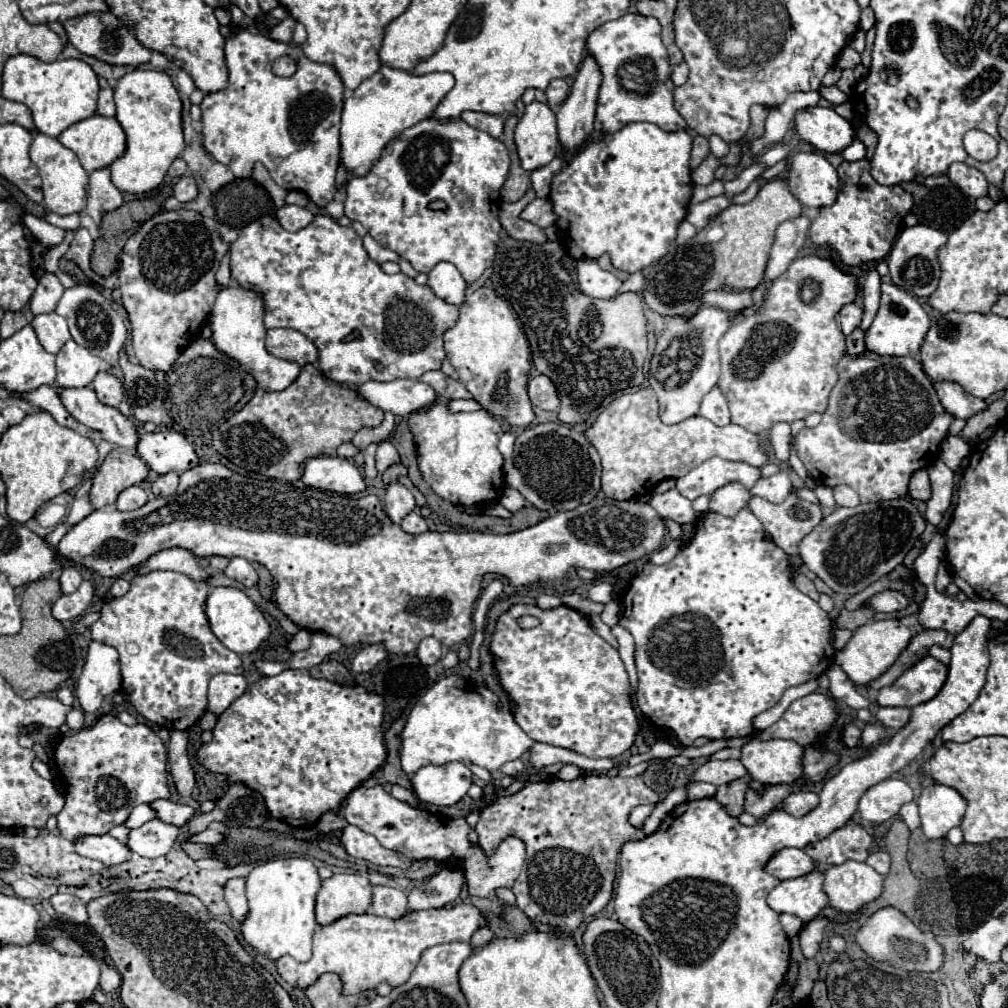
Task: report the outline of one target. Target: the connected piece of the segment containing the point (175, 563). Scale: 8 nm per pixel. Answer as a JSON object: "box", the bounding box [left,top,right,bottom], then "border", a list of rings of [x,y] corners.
{"box":[137,549,209,581],"border":[[[165,549],[155,553],[151,559],[147,559],[143,565],[137,567],[137,571],[141,575],[153,571],[153,569],[161,569],[161,571],[179,571],[195,581],[205,581],[209,577],[209,573],[197,563],[197,557],[193,553],[189,553],[187,549]]]}

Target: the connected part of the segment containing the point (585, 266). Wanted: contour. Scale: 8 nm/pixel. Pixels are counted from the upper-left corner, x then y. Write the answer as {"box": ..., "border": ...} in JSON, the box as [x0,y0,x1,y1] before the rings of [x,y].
{"box":[577,261,621,299],"border":[[[577,261],[577,285],[579,289],[597,299],[611,299],[619,293],[621,279],[609,271],[603,271],[595,261]]]}

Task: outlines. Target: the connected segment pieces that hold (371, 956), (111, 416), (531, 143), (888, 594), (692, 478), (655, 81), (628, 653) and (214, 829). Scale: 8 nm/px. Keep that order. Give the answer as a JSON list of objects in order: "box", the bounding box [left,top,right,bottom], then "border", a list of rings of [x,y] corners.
[{"box":[277,903,487,995],"border":[[[457,903],[443,909],[411,911],[399,919],[379,917],[379,915],[347,915],[339,917],[331,925],[319,925],[313,935],[313,957],[307,963],[297,963],[293,957],[285,955],[277,961],[279,975],[299,989],[307,989],[323,973],[337,973],[343,981],[343,995],[357,995],[367,989],[375,989],[379,983],[389,983],[399,987],[407,981],[419,955],[433,945],[451,941],[469,941],[471,935],[487,927],[487,917],[467,903]]]},{"box":[59,387,137,451],"border":[[[91,387],[61,389],[59,397],[65,409],[79,423],[93,431],[99,431],[99,435],[109,443],[135,451],[137,427],[131,423],[129,417],[121,415],[115,407],[103,405]]]},{"box":[515,101,559,171],"border":[[[533,101],[525,107],[525,115],[515,129],[515,145],[525,171],[551,163],[559,149],[555,113],[549,105]]]},{"box":[865,591,909,613],"border":[[[881,591],[881,593],[875,593],[873,597],[869,597],[865,603],[869,607],[873,607],[875,611],[883,611],[883,613],[901,611],[909,605],[907,597],[901,591]]]},{"box":[677,457,761,499],"border":[[[713,457],[699,467],[695,467],[685,477],[677,479],[677,489],[687,499],[697,499],[699,495],[711,495],[723,485],[741,483],[745,489],[751,489],[755,481],[761,477],[761,469],[755,469],[747,463],[727,461]]]},{"box":[587,13,687,133],"border":[[[627,13],[621,19],[597,27],[587,39],[589,55],[599,63],[603,81],[597,99],[595,131],[615,133],[627,123],[649,121],[665,131],[685,131],[687,123],[675,109],[671,65],[667,49],[661,43],[661,25],[655,17]]]},{"box":[613,625,637,687],"border":[[[621,625],[613,627],[613,635],[619,641],[619,649],[617,651],[619,651],[619,655],[621,655],[623,663],[625,663],[625,669],[629,673],[631,685],[637,687],[637,671],[635,671],[635,659],[633,659],[633,655],[635,655],[635,641],[633,641],[631,633],[627,629],[623,629]]]},{"box":[189,823,225,845],"border":[[[211,823],[203,833],[199,833],[199,835],[191,835],[189,839],[195,841],[195,843],[217,845],[219,841],[223,841],[223,833],[225,833],[225,827],[223,827],[223,825],[219,825],[219,823]]]}]

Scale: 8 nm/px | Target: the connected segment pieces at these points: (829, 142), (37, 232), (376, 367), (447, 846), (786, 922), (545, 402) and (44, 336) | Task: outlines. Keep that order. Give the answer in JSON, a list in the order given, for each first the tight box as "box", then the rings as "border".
[{"box":[795,107,857,153],"border":[[[831,107],[803,109],[797,113],[795,123],[799,137],[823,153],[841,153],[857,137],[853,125]]]},{"box":[23,215,65,248],"border":[[[25,215],[23,221],[25,221],[25,225],[31,229],[33,237],[35,237],[39,243],[43,243],[43,246],[46,248],[55,247],[64,240],[65,230],[55,227],[43,221],[43,219],[39,219],[39,217]]]},{"box":[231,215,459,389],"border":[[[317,215],[315,221],[311,225],[307,225],[305,229],[297,231],[297,233],[289,233],[285,231],[279,221],[275,217],[261,217],[259,221],[245,225],[239,231],[239,239],[231,245],[231,277],[245,289],[251,289],[255,293],[259,293],[263,297],[265,303],[265,327],[273,329],[273,327],[291,327],[299,333],[303,333],[305,337],[309,337],[315,347],[319,349],[319,369],[333,381],[357,389],[359,385],[367,383],[367,381],[393,381],[393,379],[419,379],[423,373],[433,371],[433,369],[441,369],[441,361],[445,359],[445,349],[443,349],[443,333],[445,329],[453,327],[459,319],[459,307],[457,305],[449,305],[445,301],[441,301],[439,297],[435,297],[435,293],[427,287],[427,285],[417,285],[411,277],[397,273],[397,275],[387,275],[381,271],[379,263],[371,261],[369,255],[363,249],[361,237],[353,231],[353,227],[343,227],[339,225],[335,219],[331,219],[329,215]]]},{"box":[343,785,525,899],"border":[[[375,785],[369,789],[357,787],[355,791],[351,791],[345,799],[343,817],[347,819],[347,823],[359,827],[361,831],[375,835],[383,847],[403,853],[409,859],[435,859],[437,863],[463,869],[469,895],[485,899],[495,899],[495,891],[499,887],[511,887],[525,861],[525,845],[523,841],[519,841],[519,837],[503,839],[497,845],[495,853],[487,855],[481,845],[469,841],[471,827],[467,825],[465,817],[449,819],[437,817],[423,809],[415,809],[387,793],[383,785]]]},{"box":[779,915,803,937],"border":[[[781,915],[779,921],[781,921],[787,937],[795,937],[803,929],[803,921],[799,917],[795,917],[795,915]]]},{"box":[529,375,559,411],"border":[[[535,375],[529,381],[529,397],[535,407],[545,411],[557,411],[559,409],[559,393],[555,389],[555,383],[547,375]]]},{"box":[31,313,71,353],"border":[[[57,313],[37,315],[31,321],[31,325],[33,325],[33,329],[35,329],[37,337],[39,337],[39,343],[49,353],[57,353],[65,345],[65,341],[71,339],[67,321],[61,315],[57,315]]]}]

